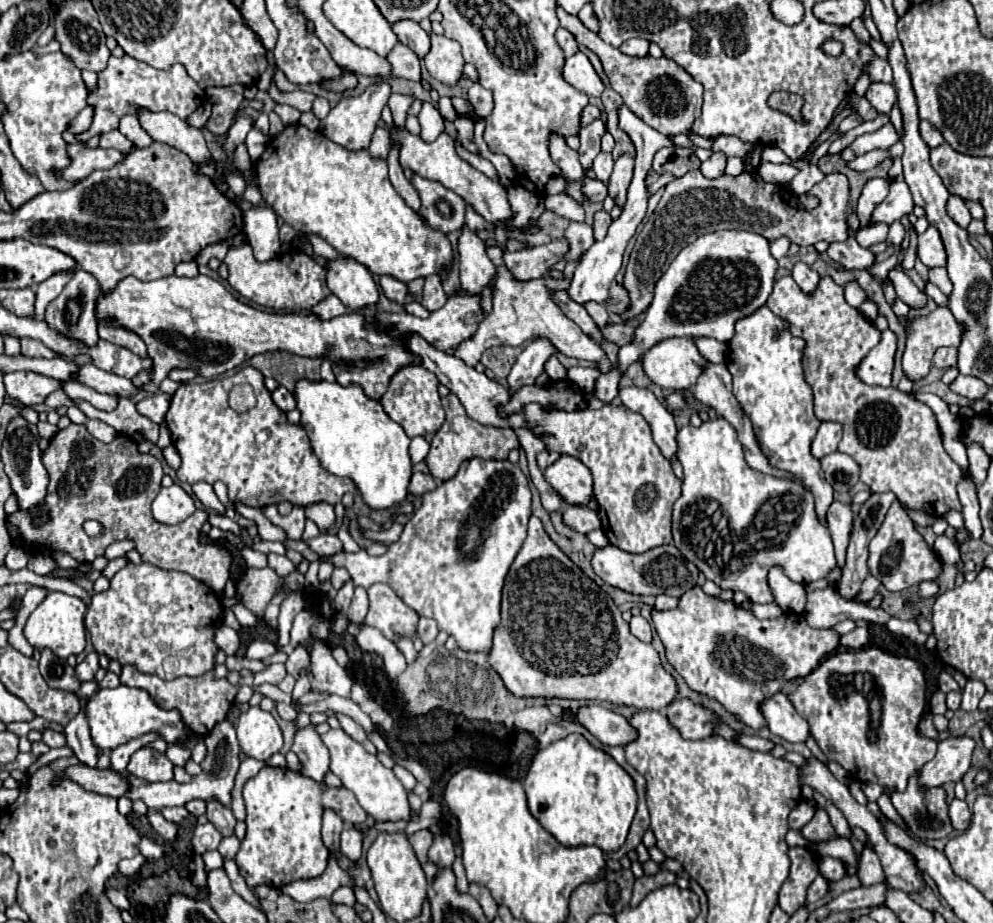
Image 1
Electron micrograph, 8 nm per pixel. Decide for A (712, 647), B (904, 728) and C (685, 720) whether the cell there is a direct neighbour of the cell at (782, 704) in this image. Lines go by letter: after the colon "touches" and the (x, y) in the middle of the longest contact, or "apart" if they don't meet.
A: touches (766, 700)
B: touches (799, 713)
C: apart

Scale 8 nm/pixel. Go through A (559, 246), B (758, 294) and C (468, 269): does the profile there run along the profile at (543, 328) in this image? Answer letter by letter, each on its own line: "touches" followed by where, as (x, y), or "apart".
A: touches (513, 274)
B: touches (609, 371)
C: touches (494, 277)

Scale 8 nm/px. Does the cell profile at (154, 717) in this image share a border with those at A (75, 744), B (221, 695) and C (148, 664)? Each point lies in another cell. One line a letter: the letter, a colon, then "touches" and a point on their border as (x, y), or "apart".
A: touches (89, 729)
B: touches (164, 708)
C: apart

